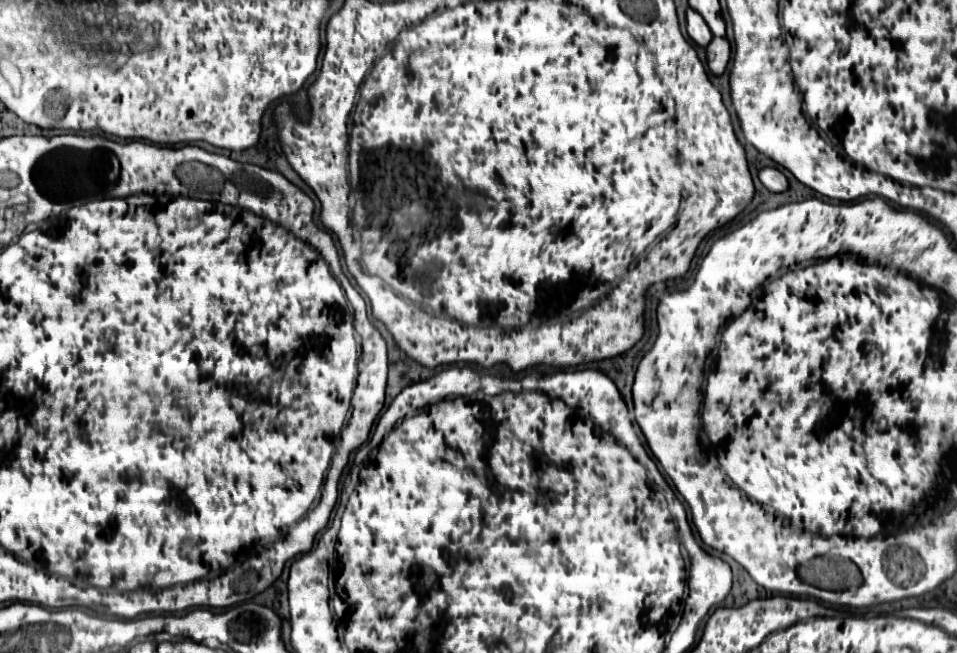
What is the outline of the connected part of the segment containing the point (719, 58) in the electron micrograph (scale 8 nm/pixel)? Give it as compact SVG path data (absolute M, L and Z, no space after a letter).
M712 38L712 42L706 46L708 56L708 68L720 76L730 60L730 44L726 38Z

